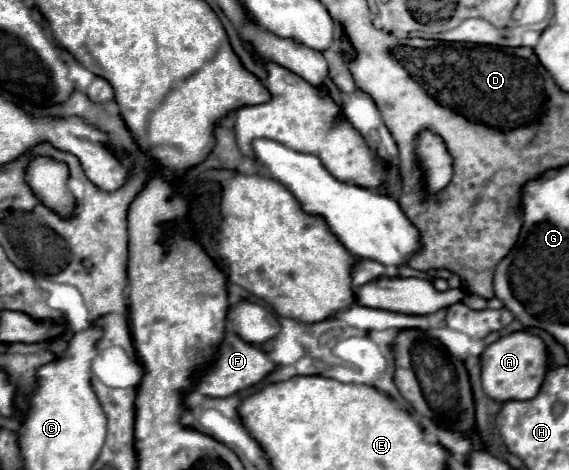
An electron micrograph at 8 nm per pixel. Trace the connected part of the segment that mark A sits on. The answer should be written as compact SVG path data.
M514 332L498 338L482 352L480 370L482 388L490 398L498 402L530 400L538 394L540 384L544 382L544 376L548 372L548 352L542 338L532 336L528 332Z

